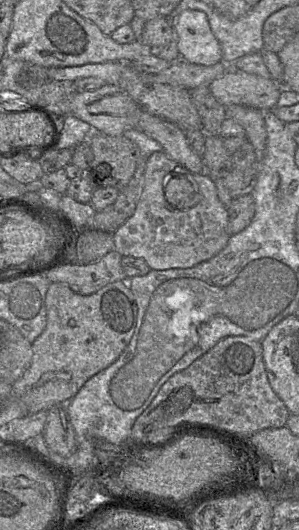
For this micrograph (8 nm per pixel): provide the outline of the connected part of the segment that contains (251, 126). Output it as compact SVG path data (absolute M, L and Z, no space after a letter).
M243 105L226 107L226 116L235 120L245 130L247 140L253 145L257 162L262 160L267 145L263 115L264 111Z

